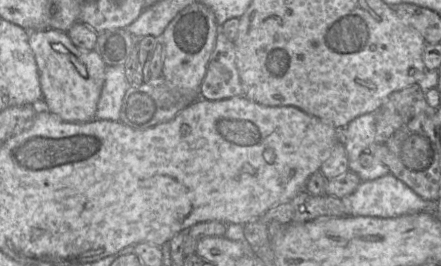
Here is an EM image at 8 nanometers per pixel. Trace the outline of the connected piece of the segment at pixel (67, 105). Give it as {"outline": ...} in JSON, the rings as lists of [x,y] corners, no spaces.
{"outline":[[[55,29],[31,31],[29,44],[39,70],[44,109],[69,123],[97,120],[97,105],[107,67],[101,56],[94,50],[78,48],[66,32]]]}

